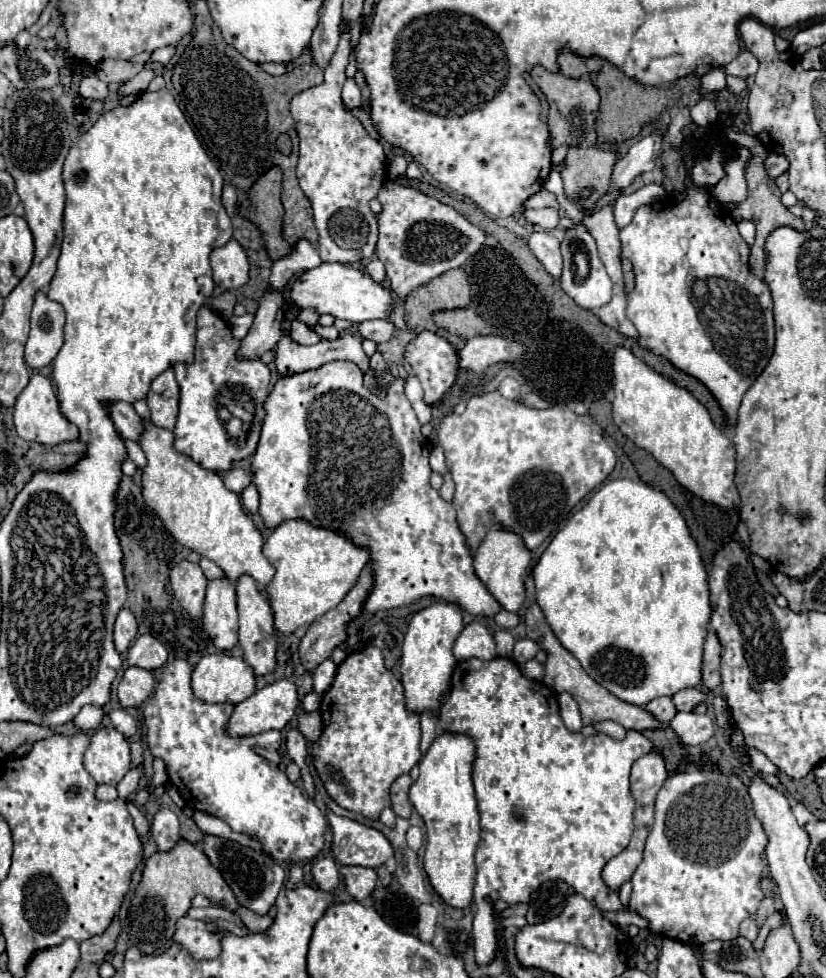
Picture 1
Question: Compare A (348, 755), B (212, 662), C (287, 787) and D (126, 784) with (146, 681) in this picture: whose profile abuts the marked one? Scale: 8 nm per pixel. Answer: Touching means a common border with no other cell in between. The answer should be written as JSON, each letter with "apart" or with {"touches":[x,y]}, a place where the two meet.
{"A":"apart","B":"apart","C":{"touches":[152,692]},"D":"apart"}

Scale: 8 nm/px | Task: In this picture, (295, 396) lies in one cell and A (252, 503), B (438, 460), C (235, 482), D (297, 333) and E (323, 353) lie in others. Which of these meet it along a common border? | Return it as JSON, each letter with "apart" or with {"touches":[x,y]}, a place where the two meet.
{"A":{"touches":[258,495]},"B":{"touches":[429,458]},"C":{"touches":[250,476]},"D":"apart","E":{"touches":[326,363]}}

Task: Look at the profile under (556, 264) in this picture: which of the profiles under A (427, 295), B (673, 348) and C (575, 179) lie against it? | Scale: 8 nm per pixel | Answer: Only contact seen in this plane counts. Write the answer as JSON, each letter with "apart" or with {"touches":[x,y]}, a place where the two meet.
{"A":"apart","B":"apart","C":"apart"}

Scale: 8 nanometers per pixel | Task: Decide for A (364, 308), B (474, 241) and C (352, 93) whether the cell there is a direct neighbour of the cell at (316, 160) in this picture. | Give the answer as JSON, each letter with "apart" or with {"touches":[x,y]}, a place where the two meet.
{"A":{"touches":[339,262]},"B":{"touches":[377,235]},"C":{"touches":[341,97]}}

